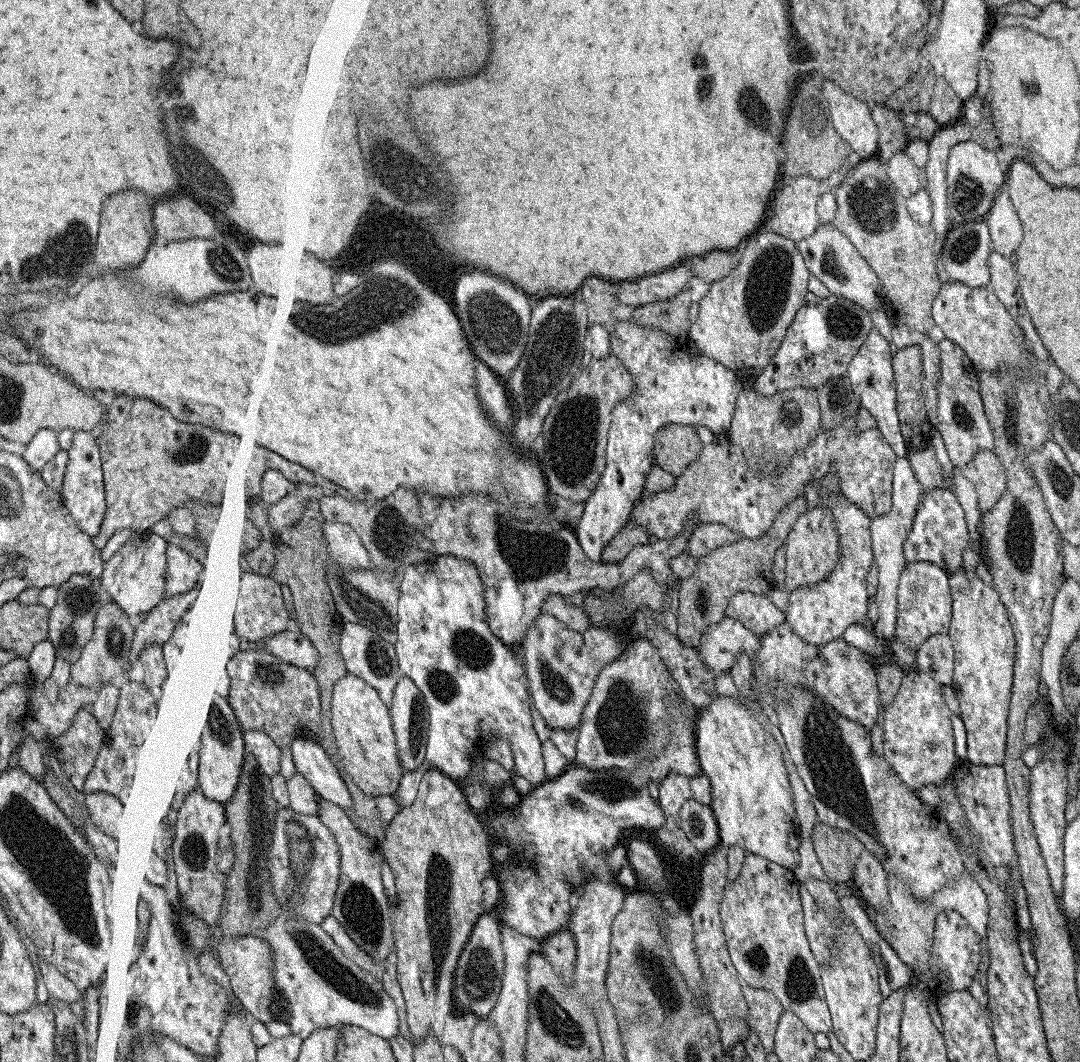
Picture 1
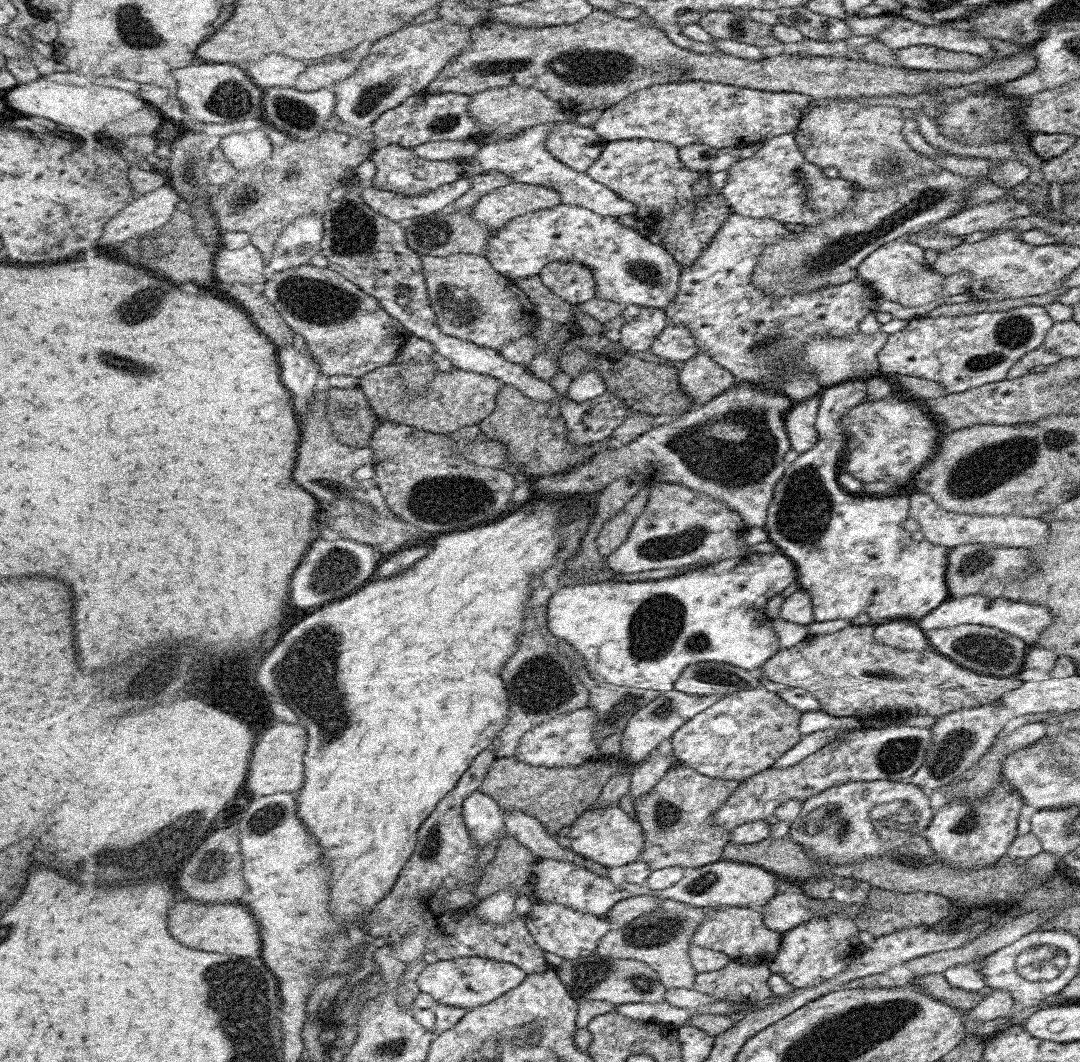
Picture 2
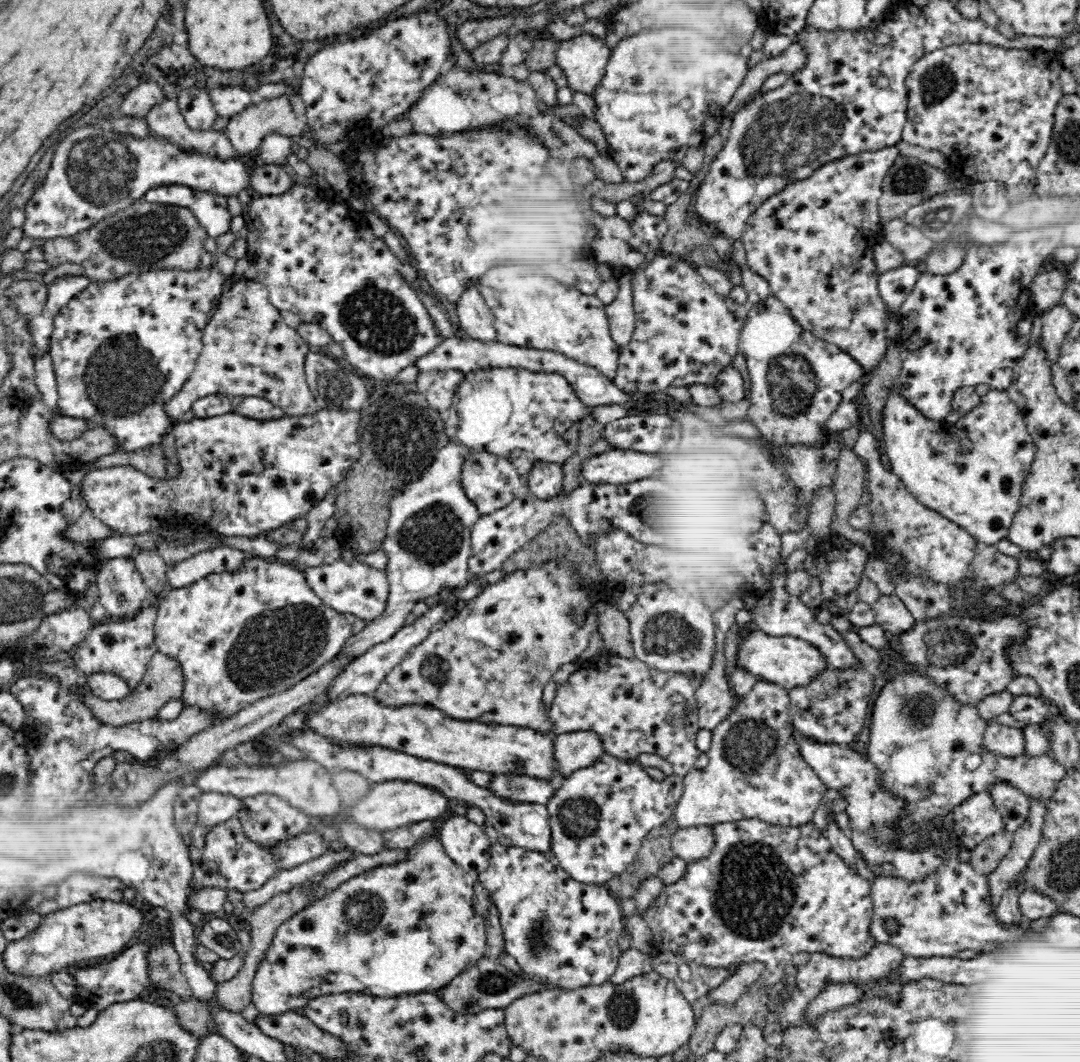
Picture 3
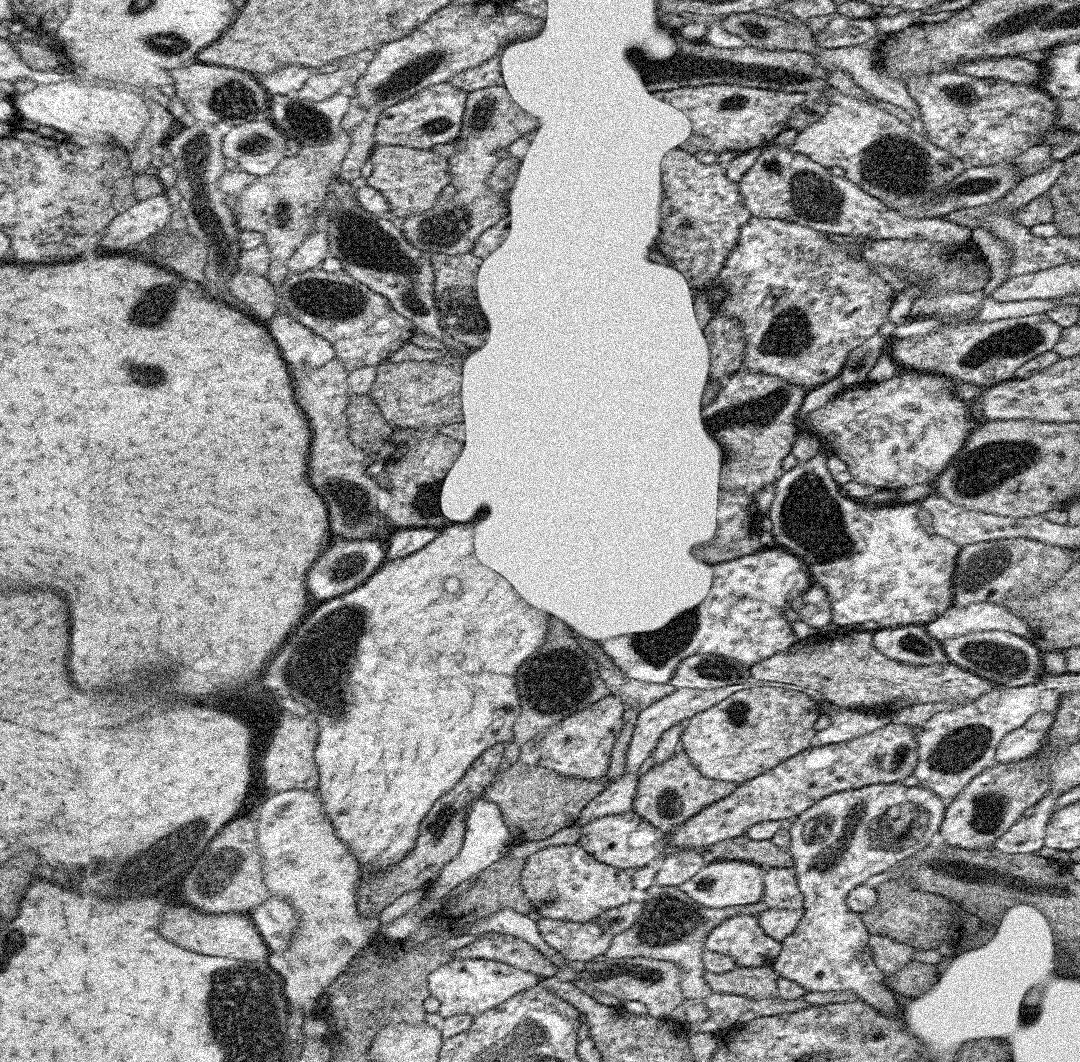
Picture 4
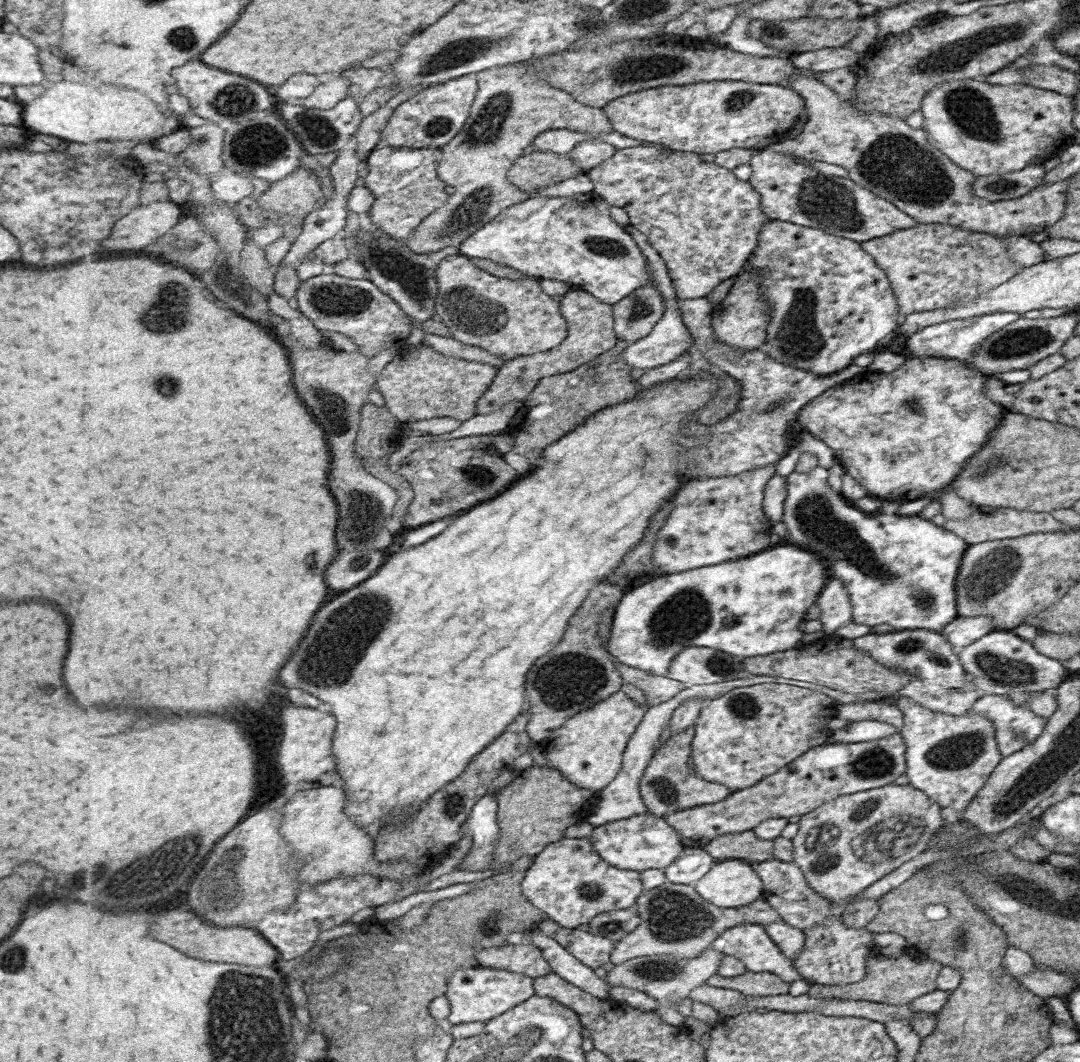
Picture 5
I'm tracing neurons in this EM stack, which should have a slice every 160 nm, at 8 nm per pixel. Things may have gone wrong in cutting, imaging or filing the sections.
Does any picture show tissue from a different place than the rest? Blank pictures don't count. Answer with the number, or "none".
3

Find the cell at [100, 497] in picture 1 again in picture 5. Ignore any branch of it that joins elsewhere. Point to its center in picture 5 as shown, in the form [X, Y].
[479, 994]

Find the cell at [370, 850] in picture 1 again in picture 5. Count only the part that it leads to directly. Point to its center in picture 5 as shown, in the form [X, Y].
[831, 770]

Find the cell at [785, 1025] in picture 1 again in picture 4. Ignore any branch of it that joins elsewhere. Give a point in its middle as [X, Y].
[1076, 341]

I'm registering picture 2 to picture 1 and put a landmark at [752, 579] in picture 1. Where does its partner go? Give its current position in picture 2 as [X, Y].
[600, 331]

